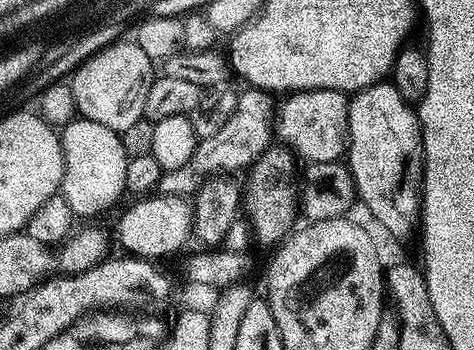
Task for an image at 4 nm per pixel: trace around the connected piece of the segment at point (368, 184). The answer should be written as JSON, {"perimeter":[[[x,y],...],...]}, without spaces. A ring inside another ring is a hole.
{"perimeter":[[[377,83],[361,89],[348,102],[348,143],[346,164],[352,170],[361,202],[368,204],[372,217],[392,237],[408,237],[417,232],[422,217],[422,186],[424,183],[424,135],[417,110],[404,101],[396,86]]]}

